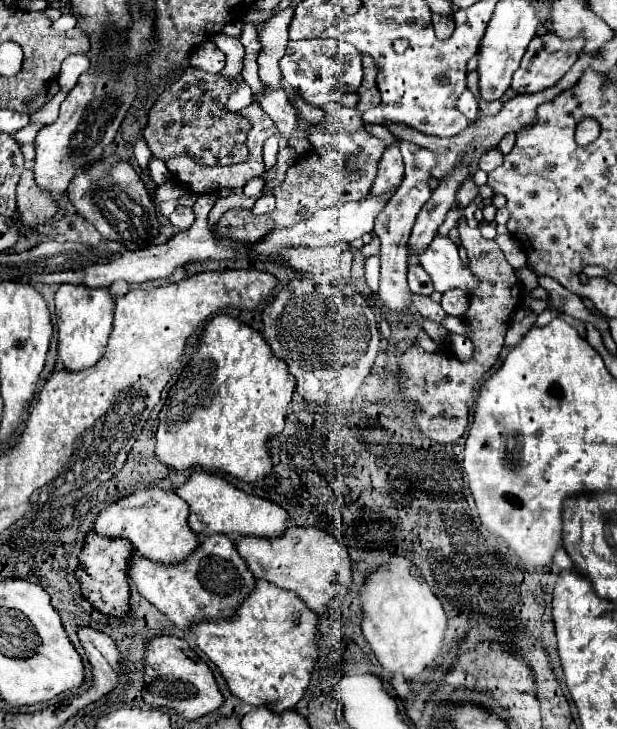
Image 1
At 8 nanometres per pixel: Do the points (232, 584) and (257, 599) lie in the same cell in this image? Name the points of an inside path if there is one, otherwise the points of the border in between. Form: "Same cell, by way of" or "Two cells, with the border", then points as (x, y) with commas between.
Two cells, with the border (213, 619), (227, 620), (229, 617), (233, 617), (234, 612), (243, 602), (243, 599), (246, 599), (248, 594), (254, 589), (257, 579)

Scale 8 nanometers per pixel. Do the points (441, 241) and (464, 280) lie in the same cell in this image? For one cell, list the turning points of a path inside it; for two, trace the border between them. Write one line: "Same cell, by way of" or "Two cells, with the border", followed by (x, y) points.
Same cell, by way of (453, 262)

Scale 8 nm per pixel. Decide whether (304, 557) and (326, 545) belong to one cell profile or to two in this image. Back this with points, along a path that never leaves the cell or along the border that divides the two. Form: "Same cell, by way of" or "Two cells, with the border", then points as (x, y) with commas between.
Same cell, by way of (314, 557)

